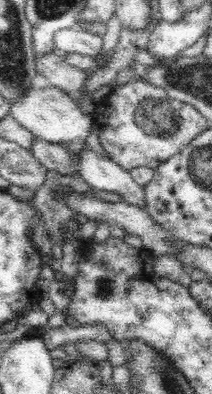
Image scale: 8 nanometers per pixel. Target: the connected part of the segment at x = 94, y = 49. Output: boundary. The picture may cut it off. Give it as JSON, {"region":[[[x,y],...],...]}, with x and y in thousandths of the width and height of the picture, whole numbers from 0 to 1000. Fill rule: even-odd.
{"region":[[[316,61],[274,76],[250,94],[255,122],[307,135],[377,135],[387,140],[448,142],[472,132],[486,96],[401,81],[354,63]]]}

